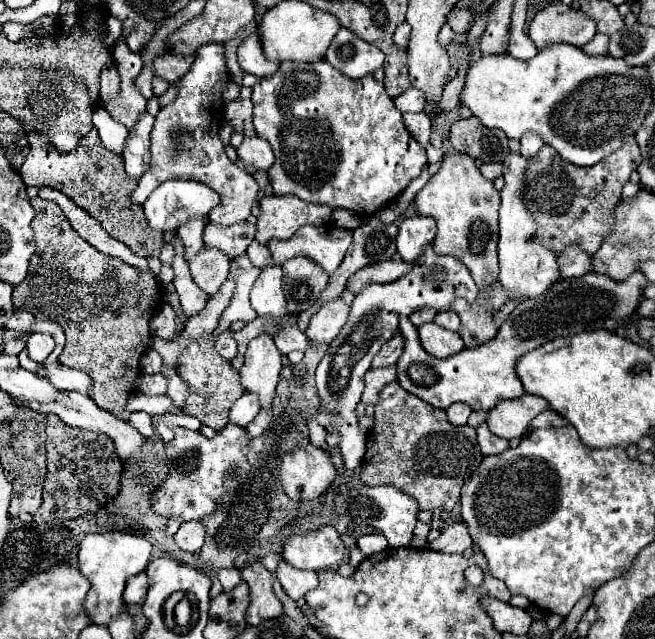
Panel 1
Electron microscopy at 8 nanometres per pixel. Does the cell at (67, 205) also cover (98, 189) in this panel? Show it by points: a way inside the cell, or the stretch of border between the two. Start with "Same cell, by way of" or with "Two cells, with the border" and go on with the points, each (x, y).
Two cells, with the border (39, 188), (41, 186), (50, 186), (55, 190), (60, 190), (71, 198), (79, 208), (82, 208), (95, 218), (115, 240), (119, 240)

